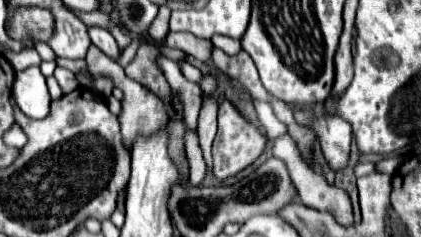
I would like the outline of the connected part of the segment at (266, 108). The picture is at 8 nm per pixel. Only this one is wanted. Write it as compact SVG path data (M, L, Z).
M255 102L255 112L257 112L257 118L259 118L263 130L267 132L267 136L271 140L275 140L287 132L287 126L277 120L277 116L273 114L273 110L267 102Z

